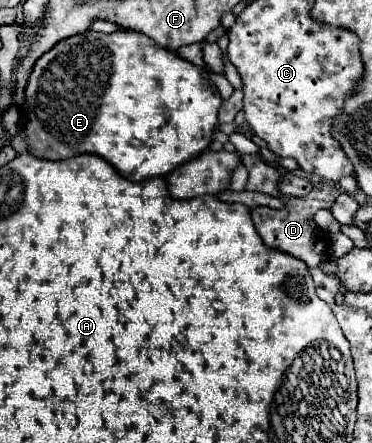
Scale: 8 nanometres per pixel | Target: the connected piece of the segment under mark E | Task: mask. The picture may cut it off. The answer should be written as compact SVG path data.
M87 30L57 42L35 62L23 104L27 144L43 142L45 158L59 160L83 152L99 154L123 172L125 178L139 182L165 176L205 152L211 144L223 98L205 68L161 48L145 34L135 30L115 30L113 34Z

